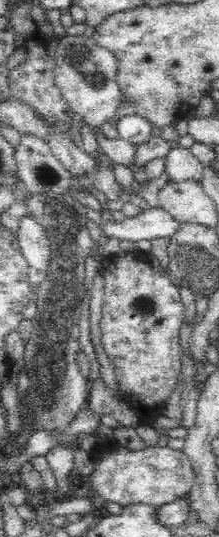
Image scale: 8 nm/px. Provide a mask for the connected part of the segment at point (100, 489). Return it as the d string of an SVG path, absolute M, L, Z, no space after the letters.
M146 447L144 450L121 449L115 455L101 459L89 475L92 488L109 502L123 506L135 503L151 504L159 508L175 499L186 497L193 488L195 473L191 459L171 447Z

